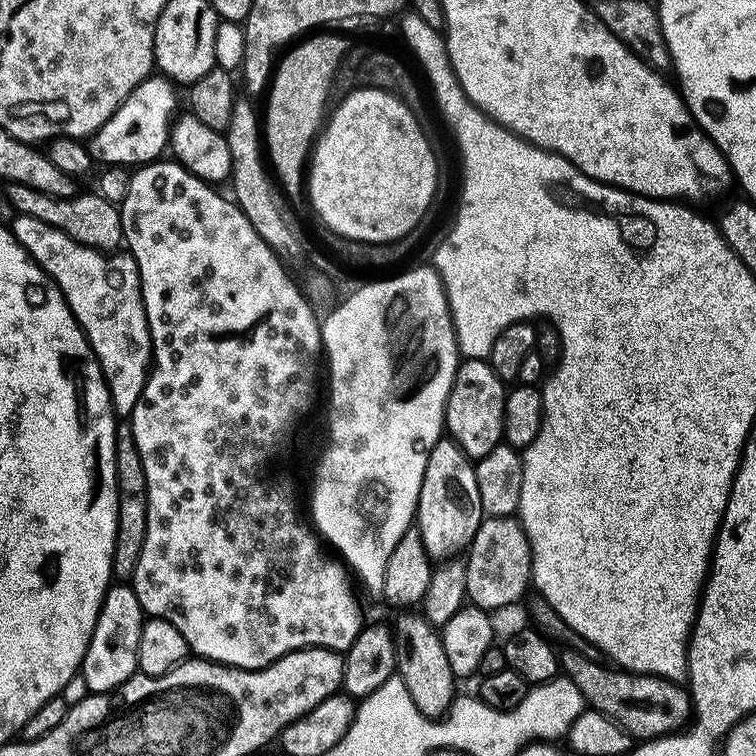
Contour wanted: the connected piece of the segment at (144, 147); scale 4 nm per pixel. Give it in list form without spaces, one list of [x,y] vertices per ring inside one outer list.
[[[153,78],[142,82],[134,94],[102,126],[96,135],[87,141],[86,147],[92,153],[93,161],[100,166],[135,170],[145,164],[154,164],[161,159],[163,152],[170,148],[170,129],[177,119],[176,107],[182,100],[176,97],[177,85],[167,78]]]

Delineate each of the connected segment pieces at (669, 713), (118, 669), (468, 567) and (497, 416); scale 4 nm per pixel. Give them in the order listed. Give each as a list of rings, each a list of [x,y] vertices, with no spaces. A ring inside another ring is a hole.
[[[561,647],[557,659],[567,679],[573,679],[585,703],[616,721],[638,742],[660,739],[681,731],[691,721],[694,709],[689,691],[679,683],[657,676],[641,676],[611,667],[602,668],[574,649]]]
[[[113,586],[108,589],[104,608],[100,611],[98,626],[92,635],[90,650],[84,659],[82,680],[88,683],[92,694],[112,694],[137,675],[138,646],[142,642],[142,630],[146,623],[144,607],[138,602],[138,594],[132,586]]]
[[[510,516],[487,517],[481,522],[478,534],[474,534],[466,552],[464,590],[471,607],[497,614],[518,603],[532,583],[532,549],[528,546],[523,524]]]
[[[465,359],[454,378],[448,409],[444,414],[447,435],[473,462],[486,458],[494,449],[501,447],[504,438],[505,381],[494,374],[487,359]]]

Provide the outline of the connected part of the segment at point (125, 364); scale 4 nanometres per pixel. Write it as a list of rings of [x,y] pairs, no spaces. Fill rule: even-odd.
[[[17,215],[10,227],[32,260],[60,287],[104,371],[117,417],[131,417],[152,367],[152,335],[140,289],[140,271],[130,254],[108,254],[66,238],[62,230]]]

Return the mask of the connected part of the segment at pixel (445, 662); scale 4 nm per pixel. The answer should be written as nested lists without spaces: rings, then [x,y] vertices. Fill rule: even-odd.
[[[400,614],[394,623],[394,647],[398,657],[398,676],[406,682],[414,706],[428,719],[439,721],[447,717],[452,701],[457,699],[458,677],[450,670],[450,658],[446,658],[444,637],[422,614]]]

